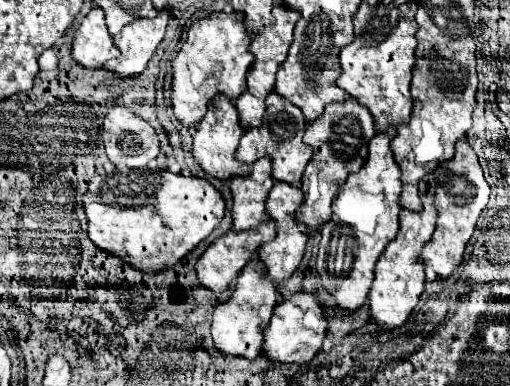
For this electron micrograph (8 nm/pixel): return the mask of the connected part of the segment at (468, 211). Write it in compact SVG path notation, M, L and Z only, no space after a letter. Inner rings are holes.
M466 140L456 142L454 156L448 162L442 162L434 170L434 176L438 180L436 198L434 198L434 206L438 210L436 230L432 234L432 240L424 246L424 250L420 254L422 254L424 266L428 266L436 274L436 278L446 280L462 264L462 254L464 254L468 240L472 238L476 220L488 204L490 186L482 174L482 166L478 162L478 156L474 154L474 150L468 146Z

